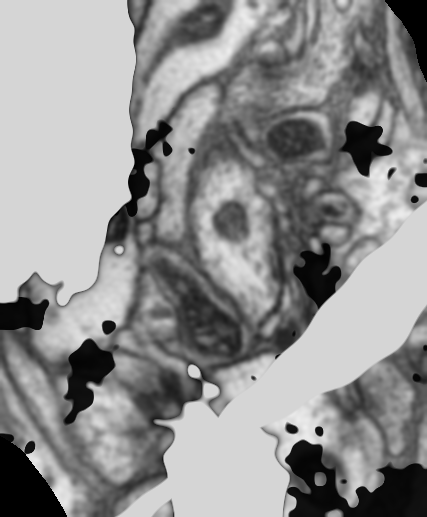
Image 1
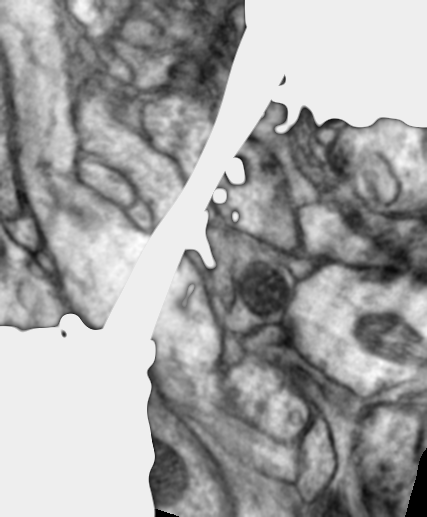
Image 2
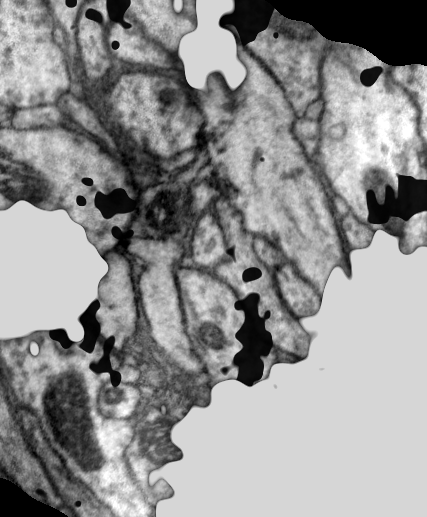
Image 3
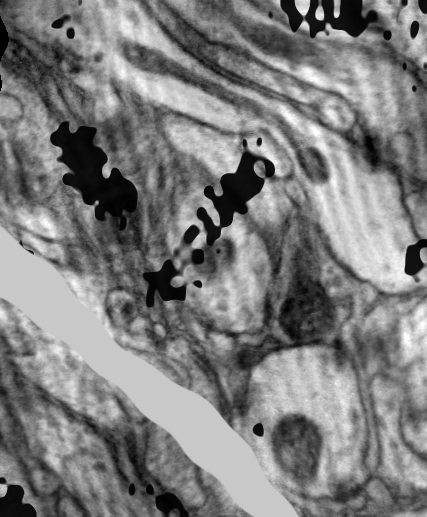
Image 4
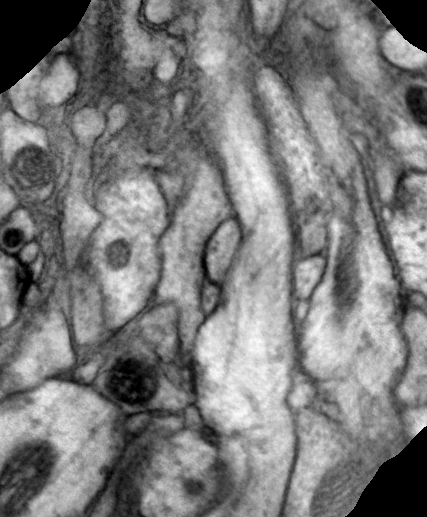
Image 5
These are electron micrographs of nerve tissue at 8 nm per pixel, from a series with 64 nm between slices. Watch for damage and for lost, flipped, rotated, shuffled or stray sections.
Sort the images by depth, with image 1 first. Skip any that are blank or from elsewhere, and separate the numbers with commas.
1, 4, 2, 5, 3

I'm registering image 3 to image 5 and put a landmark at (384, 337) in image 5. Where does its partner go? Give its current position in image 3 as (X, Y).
(398, 130)

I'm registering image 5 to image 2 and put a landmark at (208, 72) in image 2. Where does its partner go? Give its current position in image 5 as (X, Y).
(86, 173)

